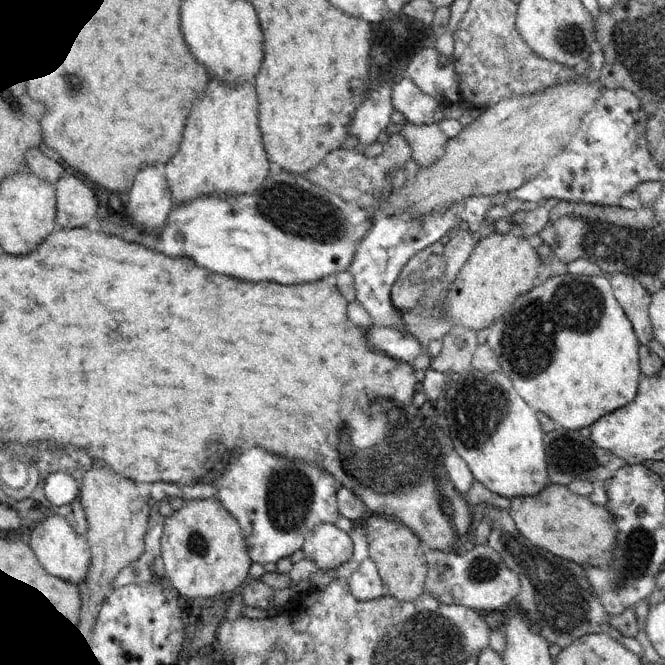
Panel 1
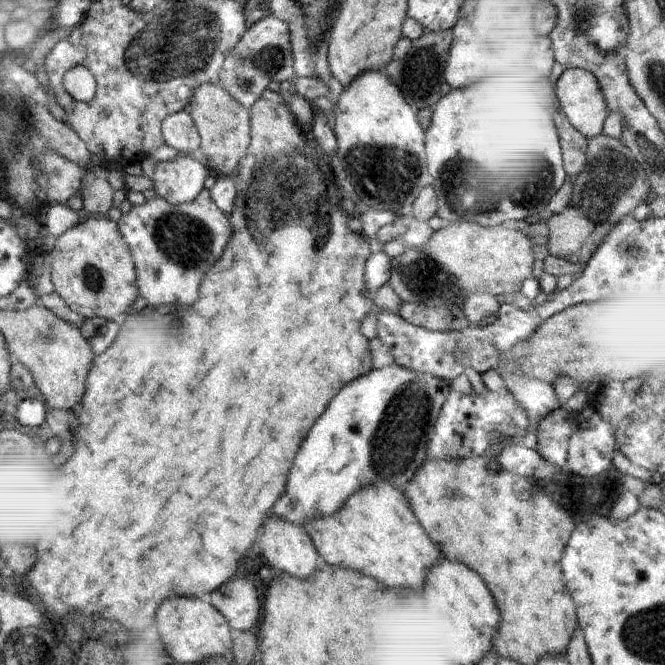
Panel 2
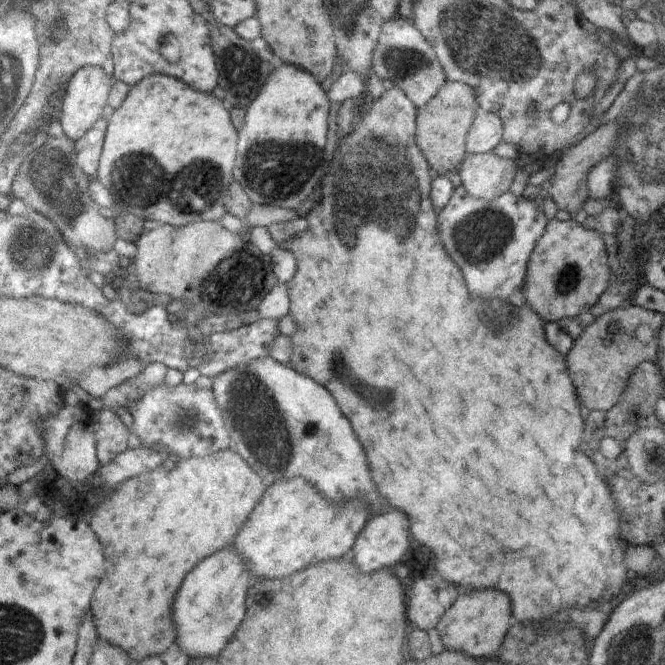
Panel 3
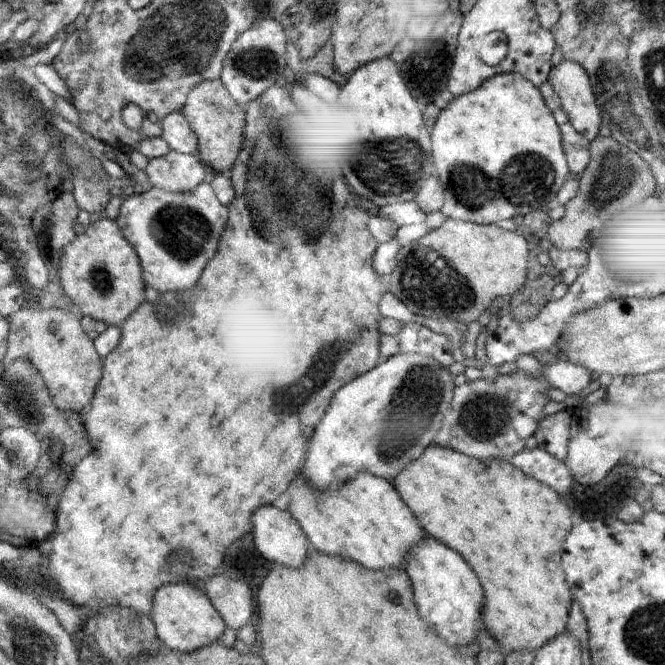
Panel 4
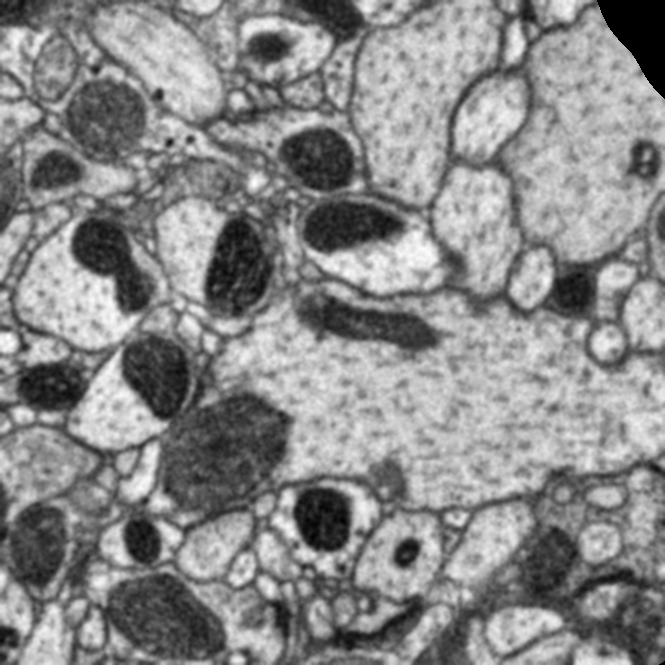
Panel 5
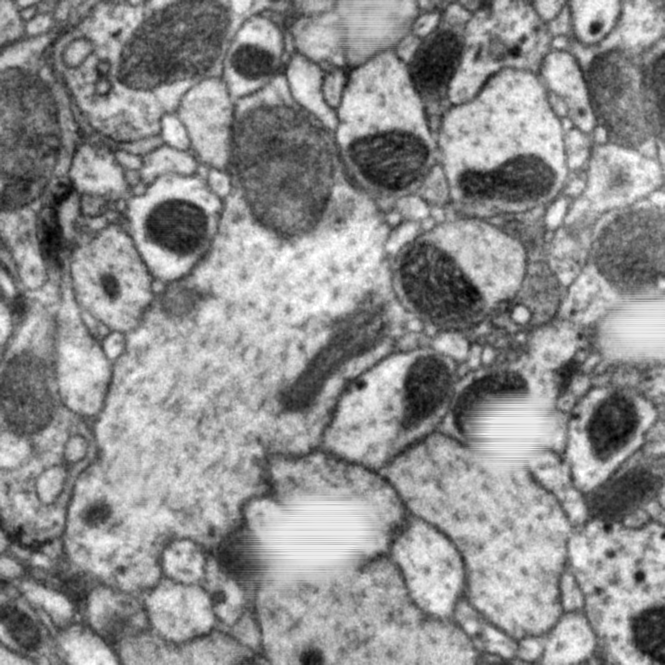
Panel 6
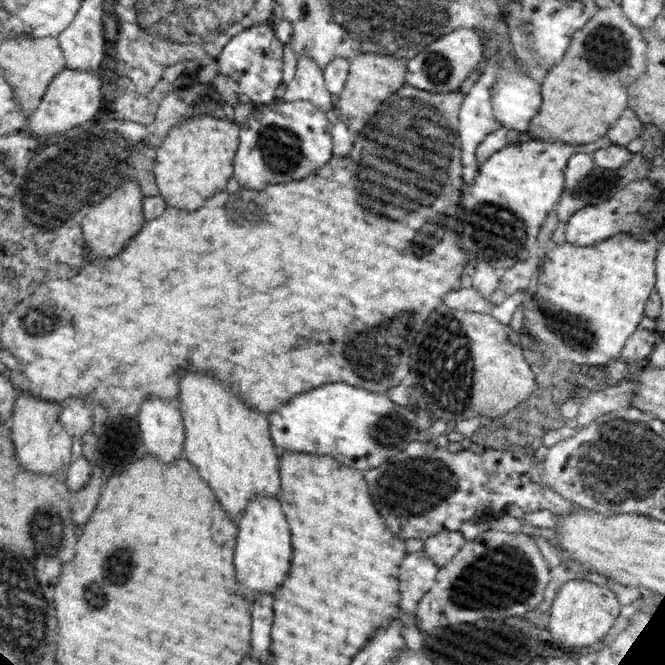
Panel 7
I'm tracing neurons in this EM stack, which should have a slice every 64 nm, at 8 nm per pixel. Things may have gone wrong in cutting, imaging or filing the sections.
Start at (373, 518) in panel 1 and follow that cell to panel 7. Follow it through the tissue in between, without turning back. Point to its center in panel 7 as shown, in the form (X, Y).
(373, 77)

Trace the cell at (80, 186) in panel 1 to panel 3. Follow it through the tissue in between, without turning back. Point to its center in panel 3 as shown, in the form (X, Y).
(429, 598)

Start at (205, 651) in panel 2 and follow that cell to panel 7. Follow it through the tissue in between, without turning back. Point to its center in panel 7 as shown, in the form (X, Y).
(42, 446)

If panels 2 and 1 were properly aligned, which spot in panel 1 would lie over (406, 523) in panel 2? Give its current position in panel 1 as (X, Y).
(250, 145)

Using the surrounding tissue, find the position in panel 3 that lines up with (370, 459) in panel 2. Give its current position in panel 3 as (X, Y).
(294, 459)

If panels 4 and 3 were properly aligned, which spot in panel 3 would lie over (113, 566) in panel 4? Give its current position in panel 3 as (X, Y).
(551, 566)

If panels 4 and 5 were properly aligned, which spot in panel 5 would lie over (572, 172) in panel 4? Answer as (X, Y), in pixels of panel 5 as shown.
(71, 211)

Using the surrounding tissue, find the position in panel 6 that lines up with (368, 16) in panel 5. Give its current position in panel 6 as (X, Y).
(585, 527)

